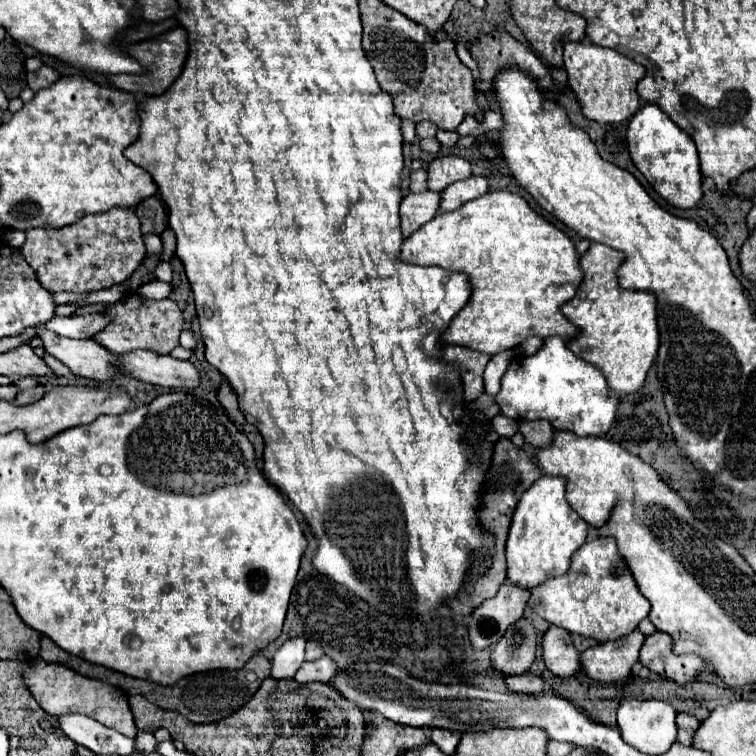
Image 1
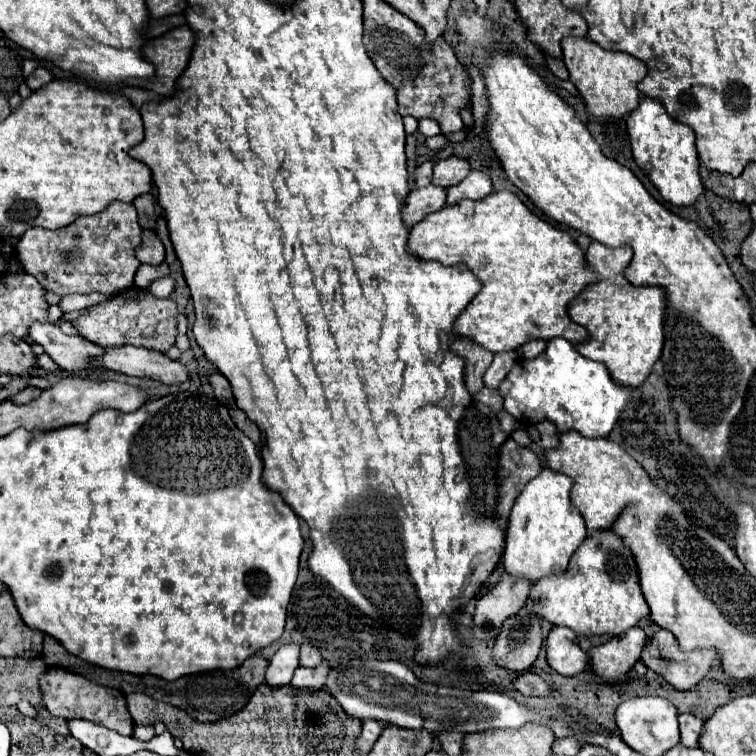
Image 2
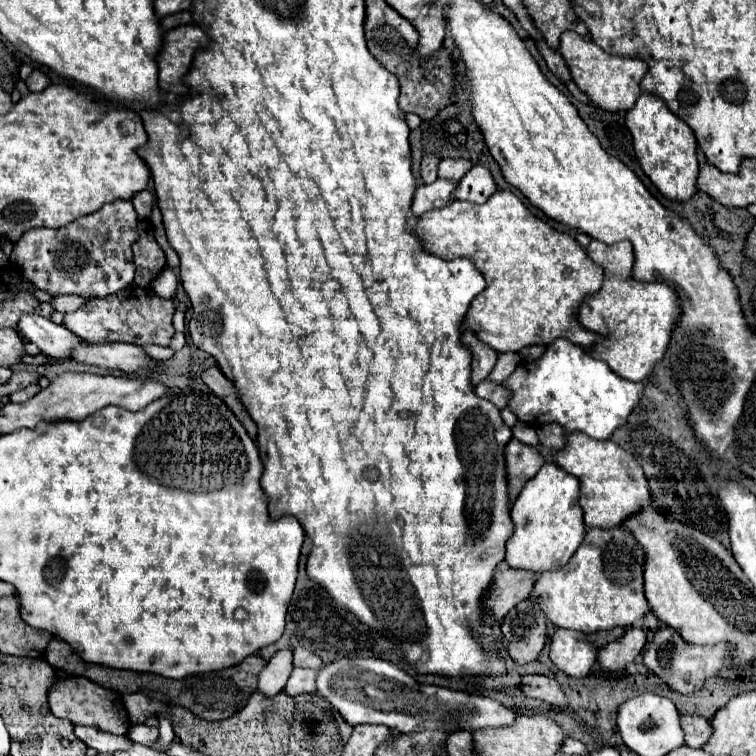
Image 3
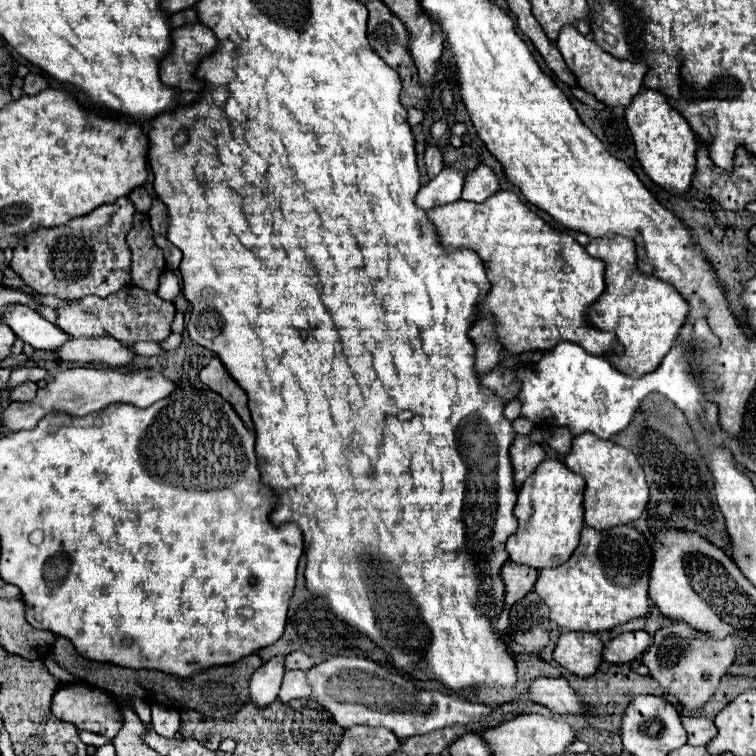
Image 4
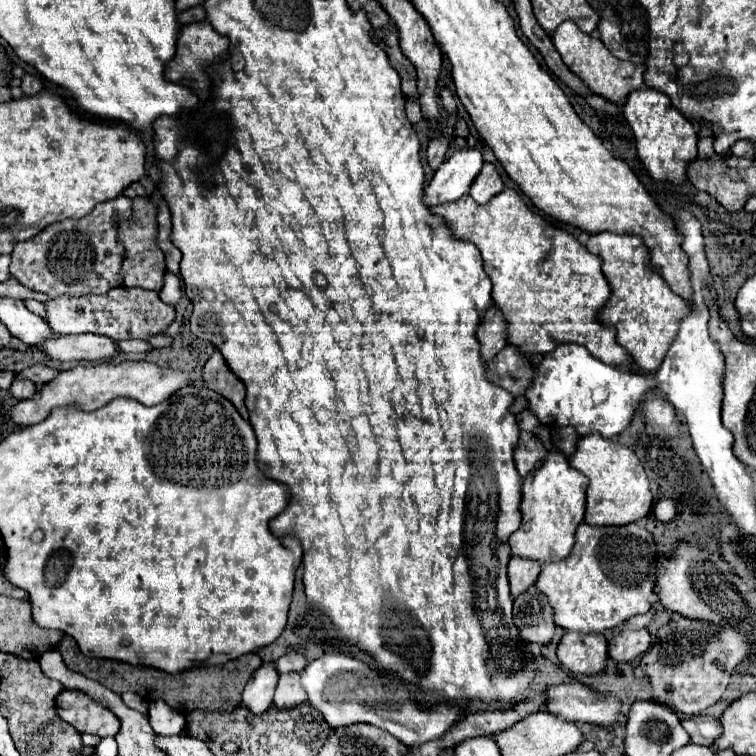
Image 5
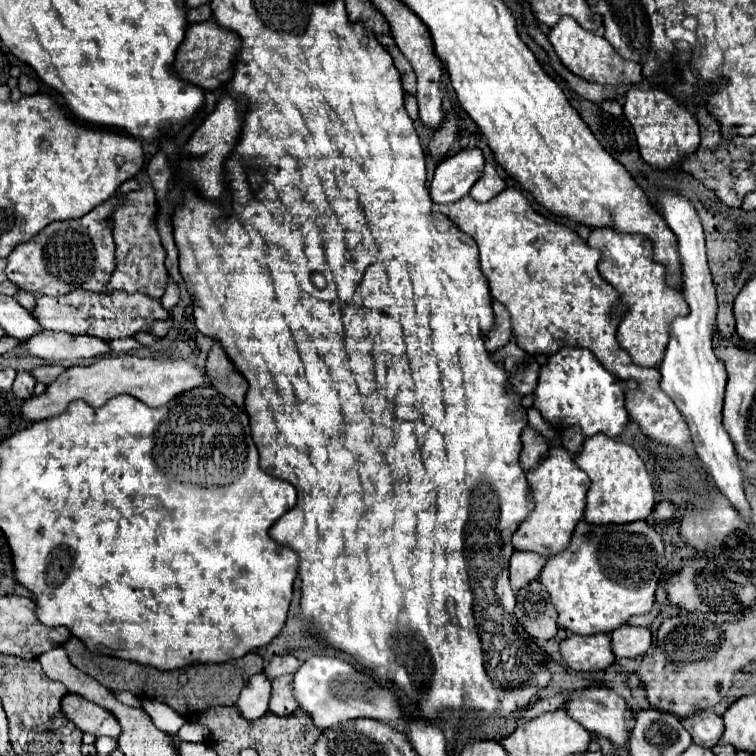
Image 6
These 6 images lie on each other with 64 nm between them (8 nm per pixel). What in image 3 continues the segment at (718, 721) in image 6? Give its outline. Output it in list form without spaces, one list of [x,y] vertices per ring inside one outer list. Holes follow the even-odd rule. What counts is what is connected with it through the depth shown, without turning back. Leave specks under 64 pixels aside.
[[[686,714],[680,718],[680,724],[682,724],[682,730],[684,730],[684,744],[690,746],[690,748],[702,748],[704,742],[710,738],[712,734],[712,726],[706,718],[700,718],[700,716],[692,716],[692,714]]]

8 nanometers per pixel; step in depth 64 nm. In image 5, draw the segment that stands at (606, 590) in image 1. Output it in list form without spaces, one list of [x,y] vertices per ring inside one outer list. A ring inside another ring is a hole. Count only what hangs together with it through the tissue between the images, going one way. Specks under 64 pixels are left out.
[[[580,524],[576,532],[576,544],[568,554],[568,558],[544,564],[536,580],[536,588],[546,594],[548,604],[554,610],[556,626],[574,632],[604,632],[608,628],[626,622],[636,614],[646,614],[652,608],[658,554],[660,550],[654,542],[654,536],[638,524],[602,526],[602,528]]]

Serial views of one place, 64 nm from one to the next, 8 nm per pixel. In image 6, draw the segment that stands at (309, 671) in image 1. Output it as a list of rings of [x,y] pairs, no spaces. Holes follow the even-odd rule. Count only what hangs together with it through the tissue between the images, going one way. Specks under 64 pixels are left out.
[[[292,674],[280,676],[272,682],[272,698],[270,698],[270,712],[278,716],[288,716],[298,708],[296,698],[292,698]]]

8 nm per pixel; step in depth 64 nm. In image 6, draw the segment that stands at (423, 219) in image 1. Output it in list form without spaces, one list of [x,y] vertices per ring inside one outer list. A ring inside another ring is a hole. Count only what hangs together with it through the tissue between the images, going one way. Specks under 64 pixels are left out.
[[[466,148],[442,160],[430,184],[430,198],[436,204],[450,204],[470,192],[484,172],[484,156],[478,148]]]

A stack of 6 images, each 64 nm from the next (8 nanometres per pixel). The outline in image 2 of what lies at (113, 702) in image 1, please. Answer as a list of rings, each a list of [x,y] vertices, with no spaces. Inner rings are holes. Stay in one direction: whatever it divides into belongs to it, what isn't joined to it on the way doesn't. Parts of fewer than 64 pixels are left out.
[[[48,668],[40,676],[40,692],[42,692],[42,704],[52,716],[60,718],[84,718],[92,720],[96,724],[102,724],[110,730],[116,730],[118,734],[132,736],[134,732],[134,720],[126,706],[126,696],[120,690],[100,686],[80,674],[72,674],[64,668]]]

